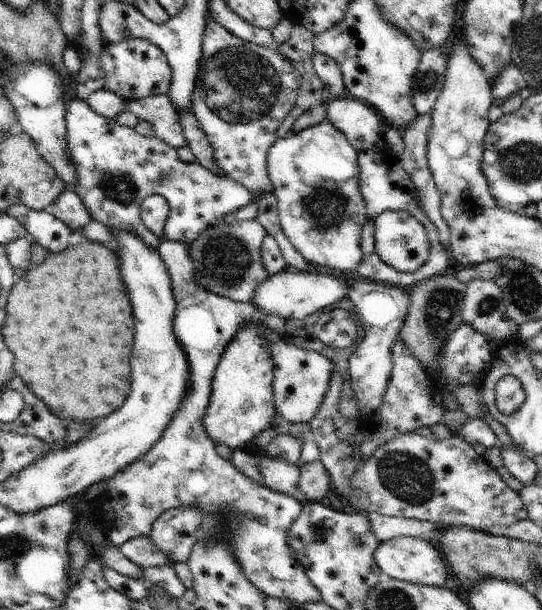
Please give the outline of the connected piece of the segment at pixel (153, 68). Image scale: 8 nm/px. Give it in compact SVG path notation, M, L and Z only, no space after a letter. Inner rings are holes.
M132 38L104 45L101 62L106 72L104 89L112 90L125 100L139 100L148 96L167 94L171 84L171 67L167 55L156 44ZM110 45L110 47L106 47Z

